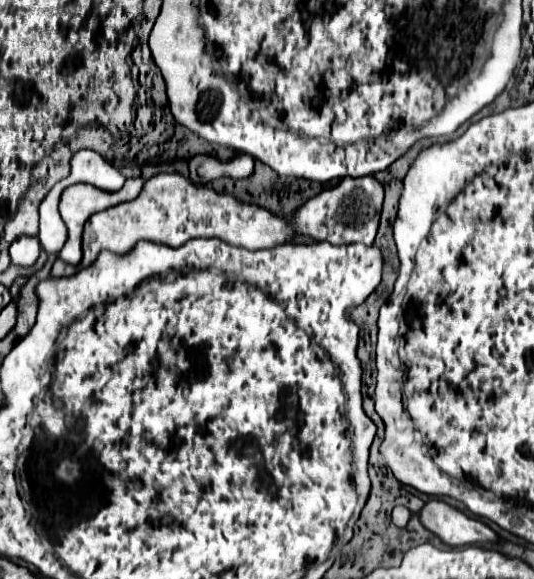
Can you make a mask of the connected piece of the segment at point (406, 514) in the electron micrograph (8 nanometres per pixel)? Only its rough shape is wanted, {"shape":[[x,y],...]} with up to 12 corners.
{"shape":[[394,507],[392,521],[406,527],[412,513],[406,507]]}

